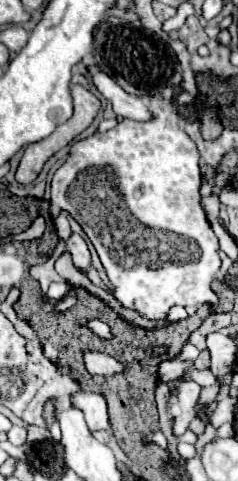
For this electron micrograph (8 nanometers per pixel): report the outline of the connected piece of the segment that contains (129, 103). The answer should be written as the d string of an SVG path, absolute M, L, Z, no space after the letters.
M86 64L86 72L88 72L92 84L96 86L96 90L112 104L112 108L118 116L130 118L130 120L140 120L140 122L150 120L150 112L140 96L128 94L112 76L104 74L94 64Z

